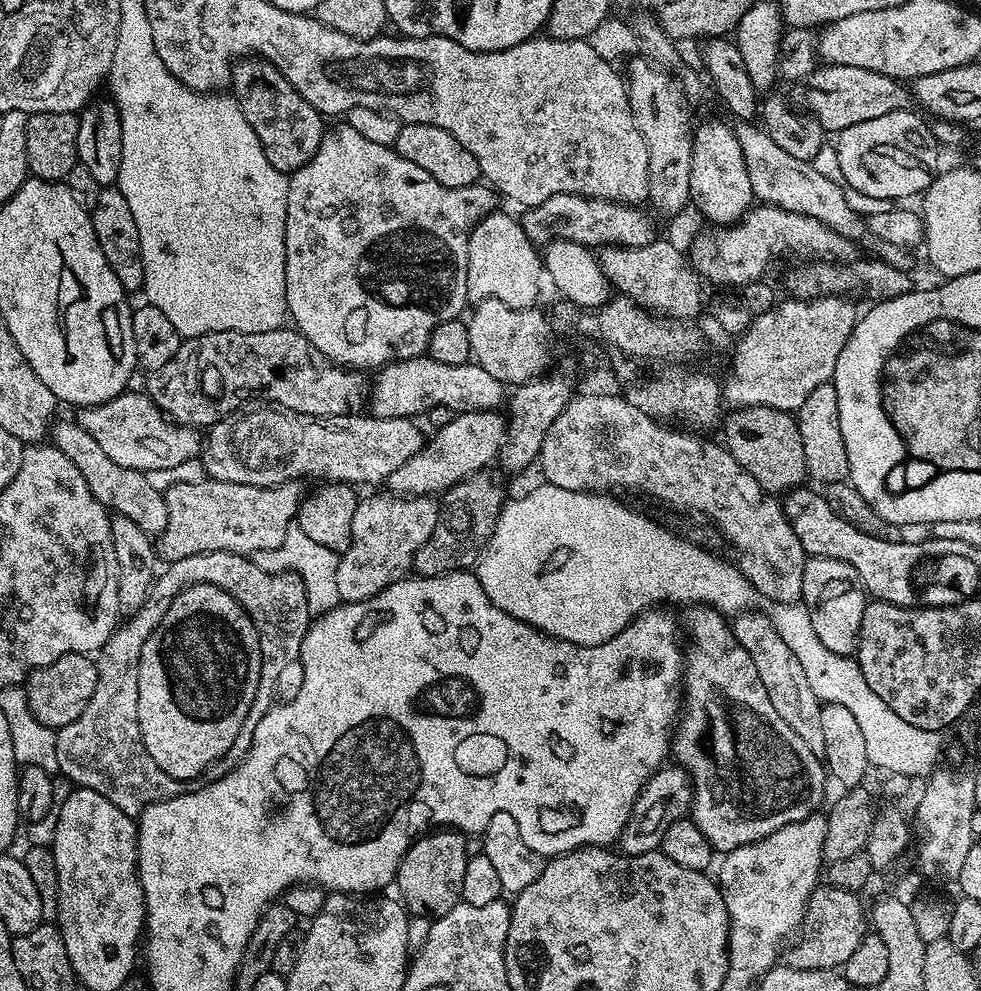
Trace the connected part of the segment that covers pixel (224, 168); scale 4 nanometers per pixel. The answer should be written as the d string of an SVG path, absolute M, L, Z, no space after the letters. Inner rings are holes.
M141 30L141 32L120 31L118 43L114 45L114 62L110 62L106 88L112 91L110 99L116 105L120 121L122 122L122 166L118 170L116 184L126 198L130 211L134 213L134 222L138 225L138 242L140 243L142 266L144 267L144 287L142 292L143 295L148 295L145 296L147 303L153 304L155 308L162 310L162 314L166 314L166 318L174 325L174 330L178 330L181 338L201 336L211 332L265 332L266 330L285 327L286 317L288 316L288 303L286 302L286 202L288 201L288 176L285 173L274 170L274 166L270 166L270 161L266 158L266 154L258 142L258 134L254 134L254 126L250 126L250 122L246 122L246 114L242 114L236 99L228 94L191 92L186 85L178 82L178 78L174 78L174 74L170 74L170 70L166 70L162 58L158 58L158 50L154 50L154 34L147 30Z

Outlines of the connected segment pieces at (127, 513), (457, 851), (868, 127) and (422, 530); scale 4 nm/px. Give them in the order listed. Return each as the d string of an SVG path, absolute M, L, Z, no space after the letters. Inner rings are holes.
M75 419L59 420L51 425L51 443L58 450L62 450L62 454L66 454L66 458L70 458L74 466L78 466L82 478L86 478L86 486L90 486L90 494L94 494L94 498L98 498L98 502L115 515L117 512L118 515L125 516L134 527L149 532L152 538L159 537L160 532L166 530L166 502L163 491L159 487L156 489L145 473L126 470L126 466L118 466L118 462L113 462Z
M432 830L419 836L406 850L396 871L395 895L416 918L444 918L455 904L461 903L462 881L466 875L466 862L470 849L465 833L455 830Z
M905 110L843 128L834 140L843 183L870 198L889 202L903 196L919 197L936 179L942 152L941 145L934 142L929 121L920 116Z
M387 494L388 496L368 496L357 499L354 510L354 522L352 523L352 537L350 546L345 552L339 553L338 562L338 594L341 601L353 604L369 600L377 596L382 590L386 590L396 580L403 580L409 575L412 568L412 560L418 554L420 547L434 534L434 526L438 526L438 514L440 505L431 495L413 496L405 498L399 494Z

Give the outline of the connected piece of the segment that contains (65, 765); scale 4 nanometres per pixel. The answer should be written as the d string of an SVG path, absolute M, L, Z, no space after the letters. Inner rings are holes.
M121 623L117 627L112 637L101 646L99 652L95 653L94 659L96 669L98 670L98 686L94 686L94 694L90 694L90 702L86 702L86 710L82 710L82 714L78 714L78 718L74 718L74 722L70 722L70 726L62 726L56 732L59 775L62 774L66 779L73 780L71 783L75 787L89 788L98 794L102 794L102 798L114 802L114 806L118 806L118 810L122 810L133 818L139 817L147 804L153 804L155 800L165 800L171 796L176 796L176 784L172 784L172 780L164 780L164 776L160 776L158 762L154 762L154 758L150 758L146 746L136 746L136 742L142 742L142 730L138 726L138 718L132 718L132 716L130 718L122 718L124 716L122 710L126 710L122 694L130 692L130 694L138 696L136 676L134 674L126 676L120 672L122 658L126 654L135 655L139 653L140 647L145 644L145 639L149 636L151 629L150 624ZM132 756L138 756L138 760L142 760L142 764L138 764L138 768L142 766L142 772L128 772Z

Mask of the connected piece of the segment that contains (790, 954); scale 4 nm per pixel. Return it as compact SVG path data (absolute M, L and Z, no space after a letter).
M827 882L816 887L808 899L804 921L799 926L798 935L783 949L783 963L794 970L822 970L823 972L843 966L846 958L854 954L858 942L862 942L862 938L866 935L866 928L864 928L866 908L860 905L860 899L857 893L838 890Z

